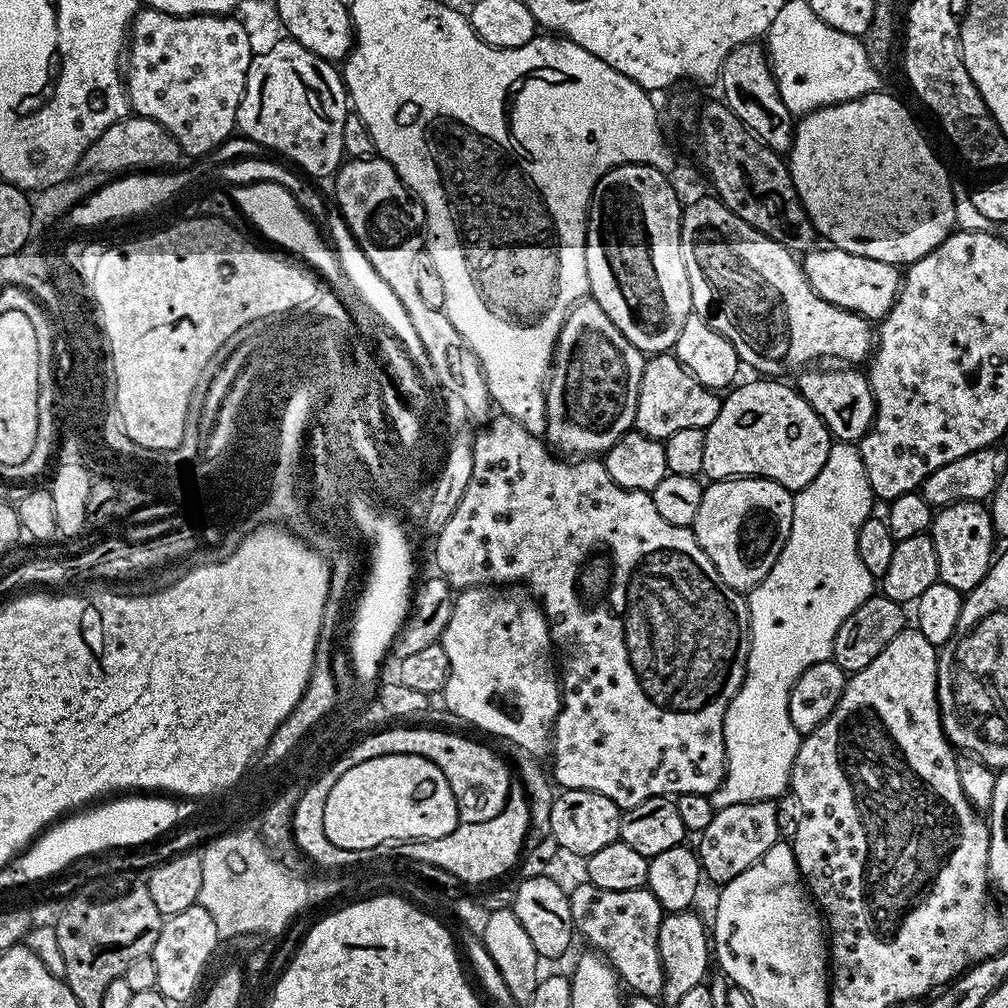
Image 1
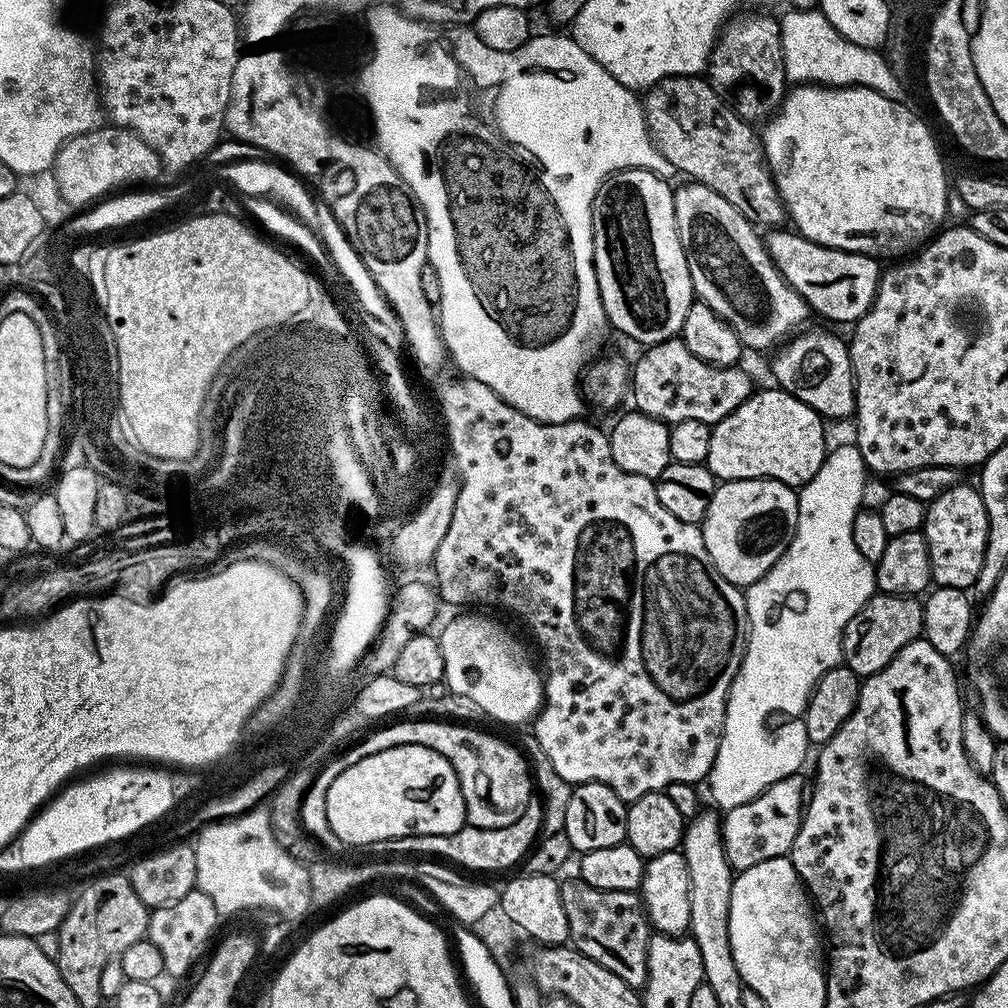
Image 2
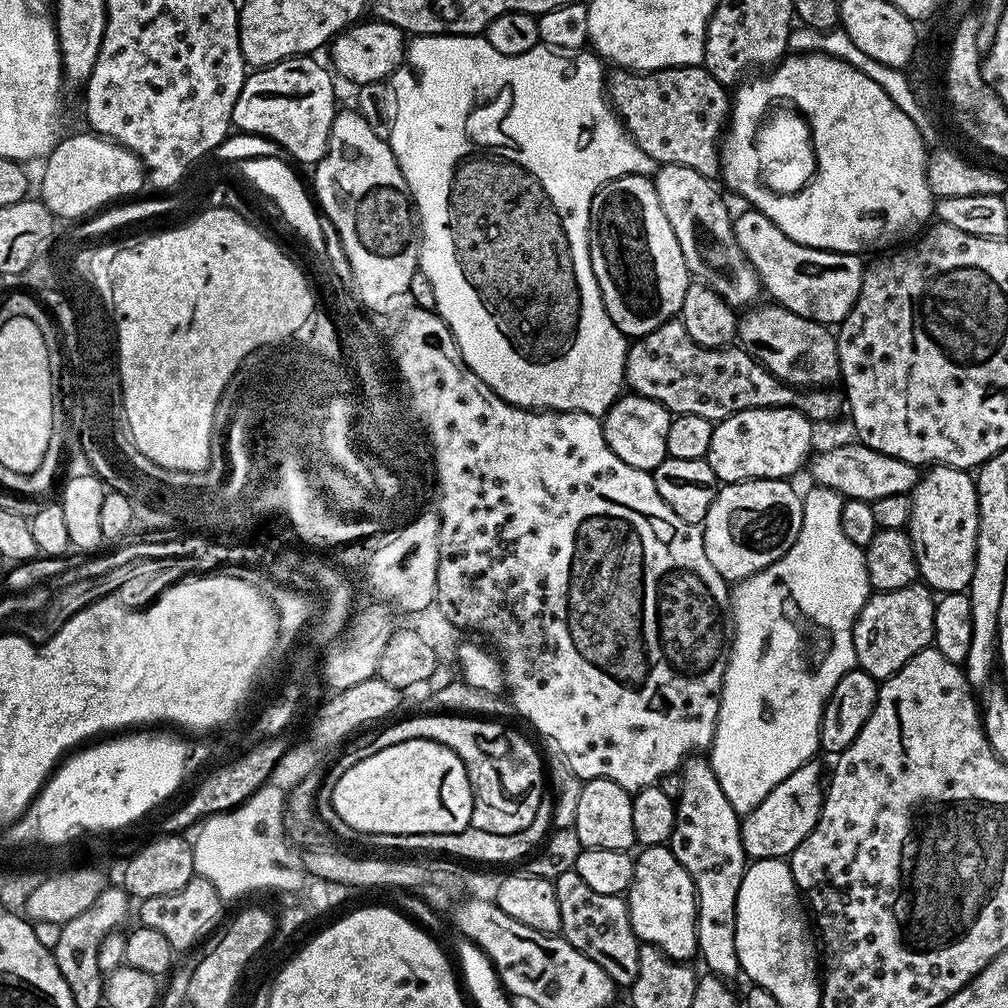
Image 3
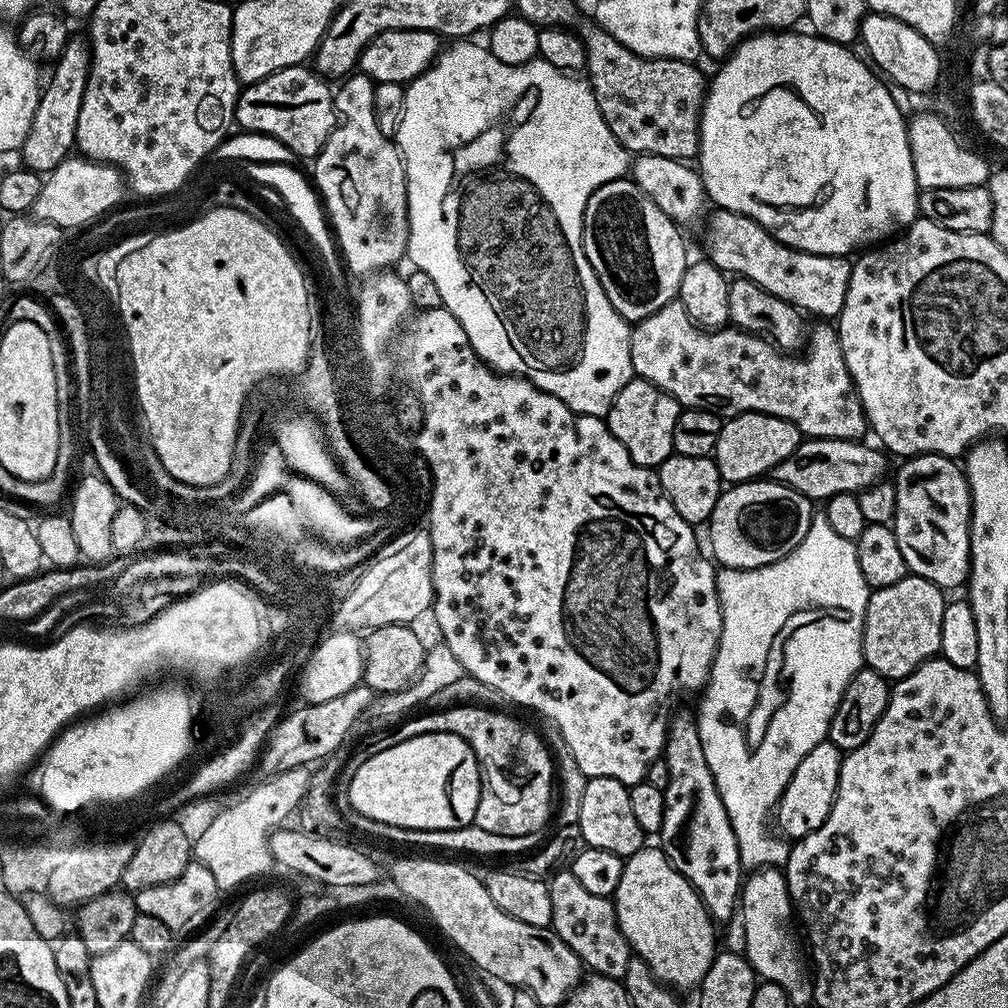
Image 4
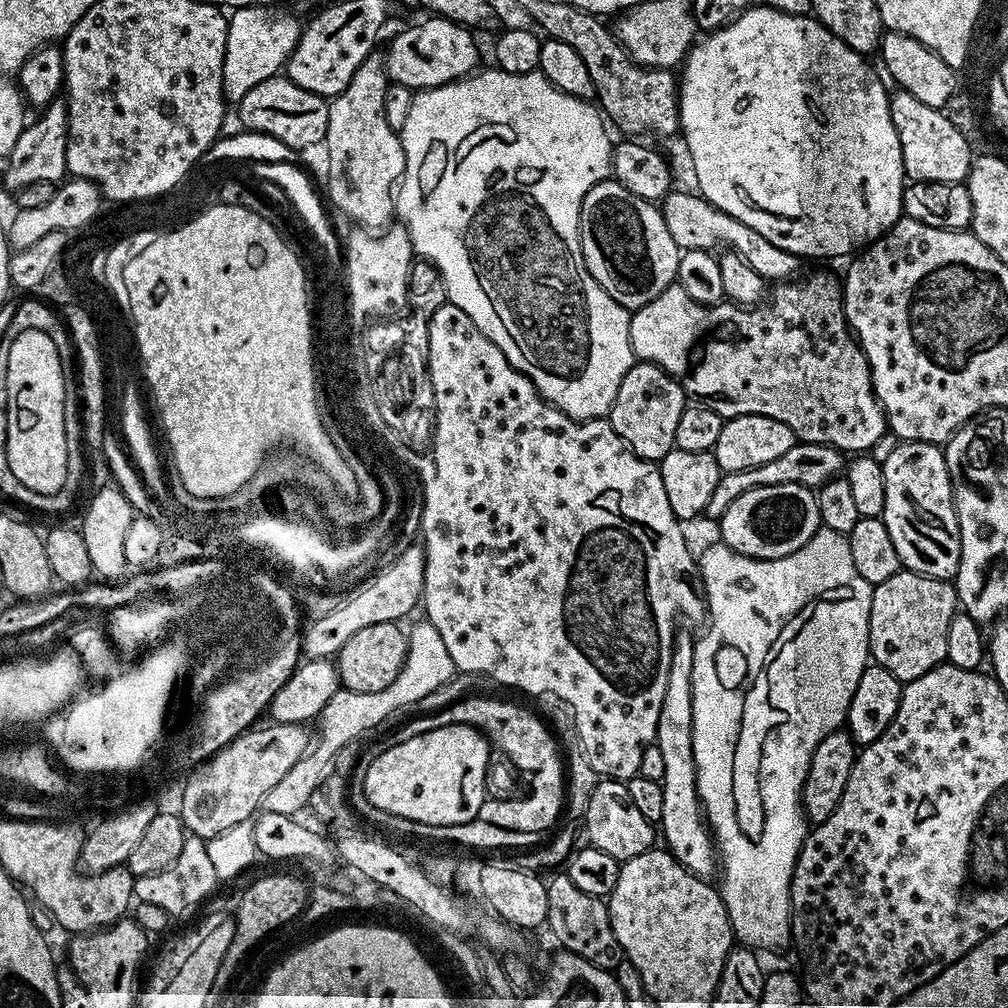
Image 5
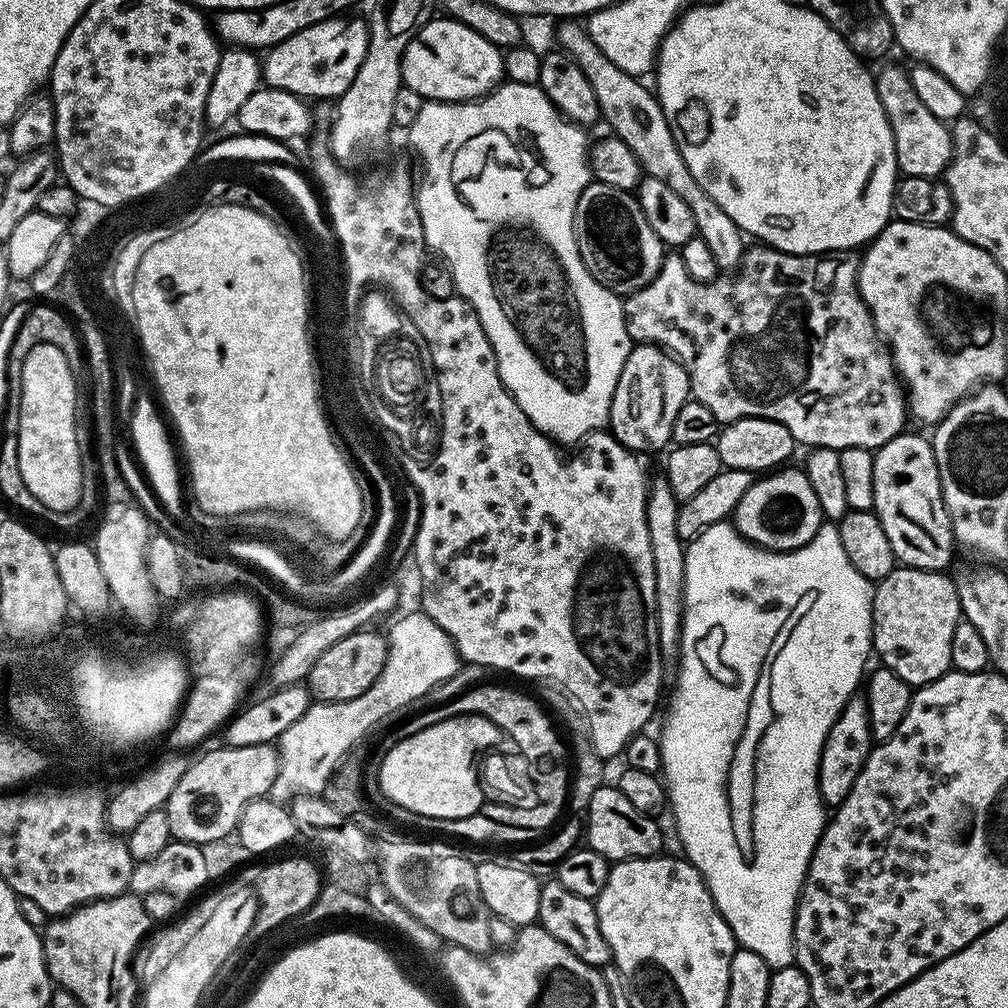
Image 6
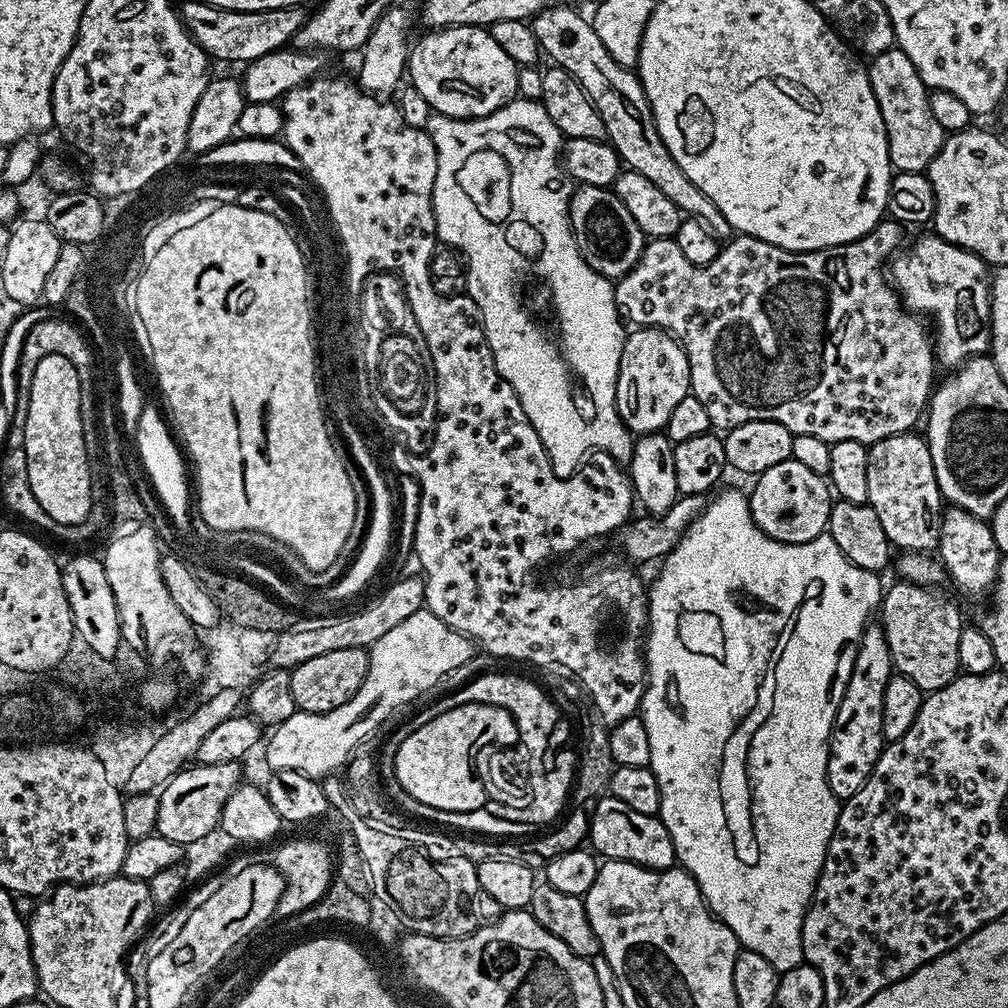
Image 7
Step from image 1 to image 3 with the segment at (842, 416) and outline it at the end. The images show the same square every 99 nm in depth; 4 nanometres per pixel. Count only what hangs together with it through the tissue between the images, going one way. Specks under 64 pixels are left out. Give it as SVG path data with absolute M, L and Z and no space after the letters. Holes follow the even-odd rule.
M779 306L760 307L745 311L736 321L736 340L745 352L752 355L763 368L770 370L770 374L797 390L832 386L840 380L836 338L831 327L802 318Z

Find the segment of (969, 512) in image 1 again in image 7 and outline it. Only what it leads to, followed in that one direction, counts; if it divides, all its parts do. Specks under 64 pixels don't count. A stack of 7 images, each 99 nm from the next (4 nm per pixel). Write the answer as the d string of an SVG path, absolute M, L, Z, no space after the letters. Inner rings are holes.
M902 432L871 445L866 482L870 485L868 503L882 521L889 544L900 550L931 553L940 539L942 497L927 443L912 432Z

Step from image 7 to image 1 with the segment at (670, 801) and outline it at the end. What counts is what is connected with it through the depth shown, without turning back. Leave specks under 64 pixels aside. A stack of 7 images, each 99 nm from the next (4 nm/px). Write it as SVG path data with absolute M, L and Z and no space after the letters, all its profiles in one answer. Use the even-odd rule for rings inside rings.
M836 442L833 443L831 450L828 452L826 462L822 466L822 470L818 470L818 474L808 483L805 488L799 489L795 493L792 501L792 525L790 526L790 534L784 543L784 549L778 554L778 558L774 562L774 566L766 574L766 578L760 581L755 588L751 589L746 596L746 619L750 629L750 643L748 646L748 670L744 674L744 680L740 683L740 688L736 692L736 696L728 704L728 709L724 715L724 754L726 757L726 775L724 781L720 783L720 787L712 793L710 799L712 805L716 808L725 808L726 806L734 806L735 804L747 804L750 800L771 800L775 801L776 796L780 796L783 792L787 793L790 788L792 779L792 763L796 757L796 751L800 748L802 733L796 729L794 722L790 722L790 714L788 713L788 695L790 690L796 684L802 673L810 666L814 666L823 660L832 659L832 647L834 646L834 637L838 634L838 630L842 626L842 622L846 622L846 618L850 618L850 614L854 614L854 610L858 610L858 606L862 606L865 602L863 595L856 596L860 592L860 584L869 583L870 577L866 566L862 566L858 562L852 564L808 564L808 532L816 532L816 544L820 548L824 548L827 544L833 544L834 547L840 548L844 543L849 543L850 538L855 537L856 529L862 526L862 522L866 522L868 517L873 515L874 497L872 495L872 487L866 478L866 470L864 463L860 457L860 449L852 442ZM816 587L820 587L824 592L816 592Z

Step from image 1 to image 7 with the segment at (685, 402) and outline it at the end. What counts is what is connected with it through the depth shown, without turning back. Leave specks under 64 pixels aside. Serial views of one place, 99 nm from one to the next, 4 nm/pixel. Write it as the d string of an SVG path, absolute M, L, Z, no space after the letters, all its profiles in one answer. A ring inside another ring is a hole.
M884 218L862 238L833 248L820 248L816 252L791 252L753 236L736 234L721 247L718 258L714 258L714 262L709 264L690 262L690 258L686 258L686 254L678 250L675 238L652 238L645 243L635 266L615 281L616 309L629 325L632 323L632 326L662 328L683 344L690 366L691 395L696 396L702 406L706 406L706 414L710 414L713 429L727 430L746 422L769 420L786 426L786 430L790 430L793 436L822 438L830 446L838 442L862 442L871 446L879 440L885 440L887 436L912 432L919 420L921 423L934 391L932 375L935 374L936 368L938 369L934 336L929 325L917 313L904 307L886 275L886 265L901 247L900 239L903 238L904 232L905 229L895 220Z

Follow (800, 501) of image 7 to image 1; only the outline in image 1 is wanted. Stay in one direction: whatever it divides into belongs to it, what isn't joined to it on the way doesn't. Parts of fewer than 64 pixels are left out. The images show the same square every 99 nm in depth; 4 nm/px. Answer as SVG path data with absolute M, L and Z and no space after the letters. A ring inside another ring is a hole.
M759 478L718 480L705 487L704 497L698 506L698 514L690 527L701 550L712 559L718 574L730 587L737 590L751 590L766 578L790 534L793 499L793 493L778 482Z

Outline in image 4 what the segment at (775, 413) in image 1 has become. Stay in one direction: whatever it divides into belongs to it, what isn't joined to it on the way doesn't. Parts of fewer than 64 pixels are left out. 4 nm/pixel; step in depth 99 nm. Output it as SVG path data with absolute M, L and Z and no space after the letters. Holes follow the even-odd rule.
M743 412L741 416L725 419L720 426L720 437L714 453L721 481L729 485L747 484L749 480L767 477L778 462L794 454L801 439L802 434L790 421L777 416Z

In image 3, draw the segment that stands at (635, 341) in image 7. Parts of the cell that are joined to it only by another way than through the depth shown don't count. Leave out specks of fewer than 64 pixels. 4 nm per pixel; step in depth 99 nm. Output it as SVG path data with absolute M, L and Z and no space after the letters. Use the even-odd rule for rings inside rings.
M635 394L621 395L619 400L614 401L611 410L602 417L606 442L610 450L614 450L614 454L618 454L622 462L626 462L626 466L651 472L669 457L666 438L670 434L672 418L673 413L662 406L662 402L654 402L654 398Z

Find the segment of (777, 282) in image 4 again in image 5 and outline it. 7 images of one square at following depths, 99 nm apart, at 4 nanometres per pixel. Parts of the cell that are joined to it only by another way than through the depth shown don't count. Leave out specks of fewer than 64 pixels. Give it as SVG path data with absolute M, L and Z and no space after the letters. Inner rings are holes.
M669 191L659 205L659 210L664 215L666 230L670 230L670 238L674 238L674 242L682 250L712 252L721 248L734 251L742 258L746 258L746 262L750 262L750 266L754 266L756 273L765 282L784 282L795 277L792 275L799 270L800 264L802 264L801 257L774 246L774 242L770 242L770 238L762 238L762 234L758 234L758 230L730 218L730 214L718 210L709 200L705 200L695 191L692 191L693 193L676 191Z

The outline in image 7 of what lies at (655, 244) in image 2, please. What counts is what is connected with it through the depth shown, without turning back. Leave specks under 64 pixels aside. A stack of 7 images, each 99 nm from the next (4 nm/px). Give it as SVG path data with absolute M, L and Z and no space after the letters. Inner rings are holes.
M580 184L568 203L568 220L572 224L572 237L576 239L581 258L606 279L619 280L638 262L646 243L644 231L638 222L634 222L634 214L626 210L612 188Z

